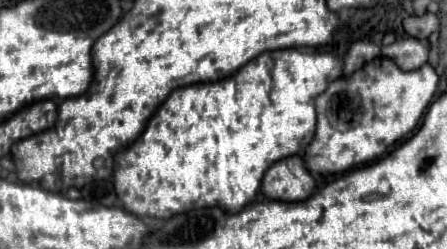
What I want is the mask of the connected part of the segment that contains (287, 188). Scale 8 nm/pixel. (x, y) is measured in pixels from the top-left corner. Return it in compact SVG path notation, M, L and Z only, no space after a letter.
M291 155L273 163L261 183L261 191L271 199L303 201L315 189L315 179L305 167L303 157Z

